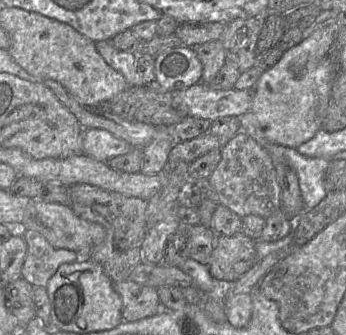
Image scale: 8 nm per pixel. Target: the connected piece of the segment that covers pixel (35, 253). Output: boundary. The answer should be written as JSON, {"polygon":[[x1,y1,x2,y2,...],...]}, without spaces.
{"polygon":[[35,230,20,231,26,240,27,254,21,277,33,286,46,287,59,266,76,262,80,257,71,250,56,248]]}

